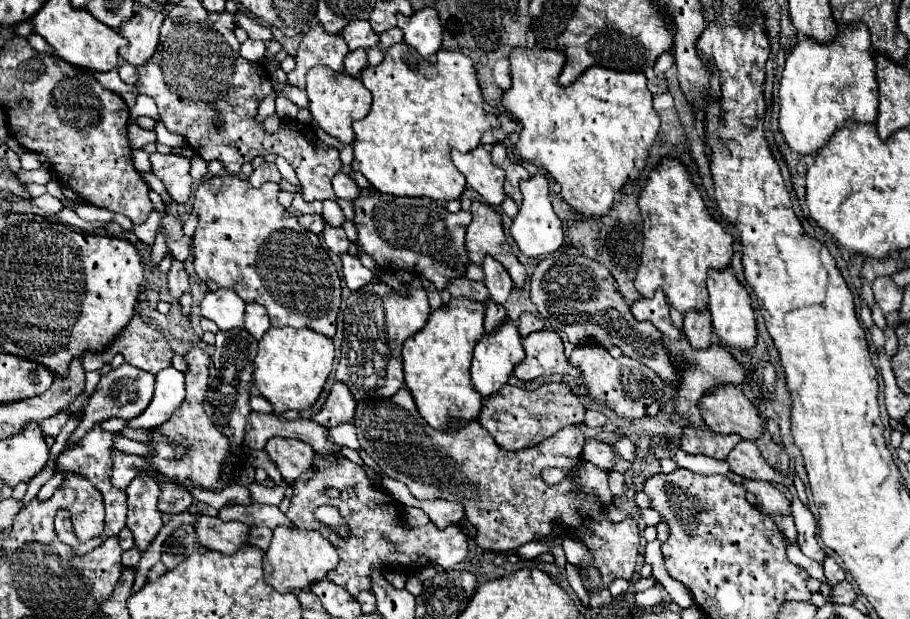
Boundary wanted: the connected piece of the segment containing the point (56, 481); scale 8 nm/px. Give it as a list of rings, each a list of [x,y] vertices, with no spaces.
[[[61,472],[55,473],[55,475],[52,477],[52,479],[49,479],[39,490],[37,497],[39,499],[49,499],[57,487],[63,482],[64,480],[64,474]]]

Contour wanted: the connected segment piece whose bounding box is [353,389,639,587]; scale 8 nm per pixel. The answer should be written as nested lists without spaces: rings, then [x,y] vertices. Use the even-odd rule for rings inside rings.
[[[399,389],[391,399],[379,401],[379,403],[369,403],[369,401],[359,401],[355,409],[353,423],[357,427],[357,437],[361,443],[361,449],[371,455],[371,459],[383,469],[385,475],[405,483],[409,491],[417,499],[447,499],[447,501],[459,501],[465,507],[467,519],[477,527],[477,545],[483,549],[507,553],[511,549],[517,549],[525,545],[527,541],[533,539],[543,539],[551,533],[555,523],[563,523],[565,527],[576,531],[577,539],[581,539],[587,547],[591,547],[595,555],[595,565],[601,571],[603,585],[609,587],[609,583],[617,577],[631,579],[635,573],[637,565],[637,555],[639,555],[639,527],[635,521],[621,521],[621,523],[611,523],[605,517],[605,509],[599,503],[595,495],[585,495],[575,491],[569,483],[557,483],[557,485],[547,485],[541,479],[543,469],[559,467],[559,469],[571,469],[581,463],[581,451],[585,445],[583,433],[573,425],[565,427],[553,437],[547,437],[543,443],[525,447],[519,451],[503,451],[499,457],[499,445],[491,435],[479,427],[477,421],[469,421],[463,425],[449,425],[447,431],[433,429],[417,411],[417,405],[413,401],[413,395],[409,389]]]

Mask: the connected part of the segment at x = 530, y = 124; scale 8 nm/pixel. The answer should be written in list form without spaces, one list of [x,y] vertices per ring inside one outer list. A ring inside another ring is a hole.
[[[523,49],[523,51],[511,51],[509,55],[509,61],[511,61],[511,89],[503,93],[503,107],[513,115],[517,117],[517,121],[521,121],[521,137],[519,137],[516,145],[514,146],[514,153],[517,153],[517,157],[521,161],[531,161],[533,165],[537,167],[543,167],[547,169],[553,179],[561,185],[561,195],[563,199],[583,217],[583,219],[591,219],[591,217],[603,217],[607,215],[613,205],[615,205],[615,195],[627,185],[627,183],[633,183],[641,177],[645,165],[647,165],[647,157],[649,157],[649,149],[651,145],[655,143],[657,139],[657,133],[659,133],[659,115],[655,113],[653,109],[653,95],[651,91],[647,89],[647,79],[643,73],[621,73],[621,71],[613,71],[613,69],[605,69],[605,67],[589,67],[575,83],[571,83],[569,87],[561,87],[555,83],[555,79],[559,77],[561,73],[561,67],[565,63],[565,55],[561,51],[547,51],[547,49]]]

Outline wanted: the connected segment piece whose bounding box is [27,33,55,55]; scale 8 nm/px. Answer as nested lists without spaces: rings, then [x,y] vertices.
[[[31,33],[29,37],[29,45],[35,49],[35,51],[39,51],[39,53],[49,53],[49,55],[55,55],[55,49],[41,37],[41,35],[37,35],[37,33]]]

